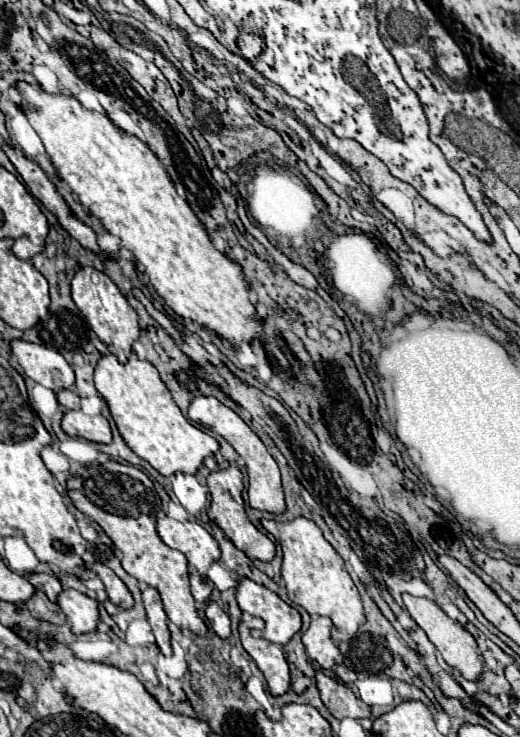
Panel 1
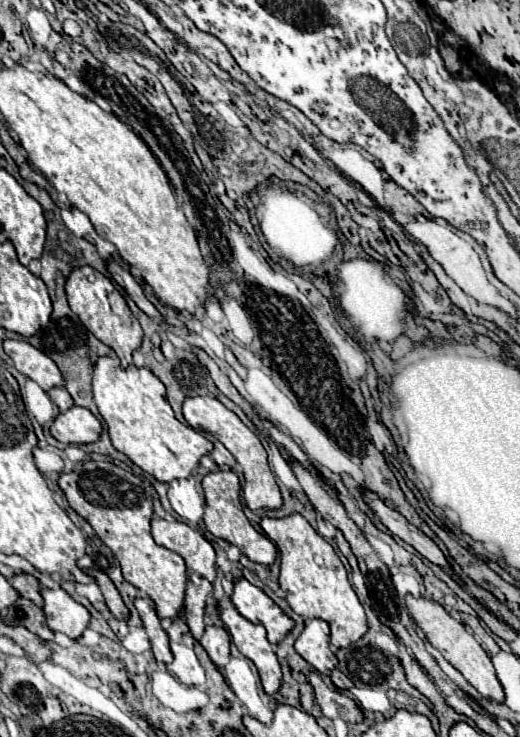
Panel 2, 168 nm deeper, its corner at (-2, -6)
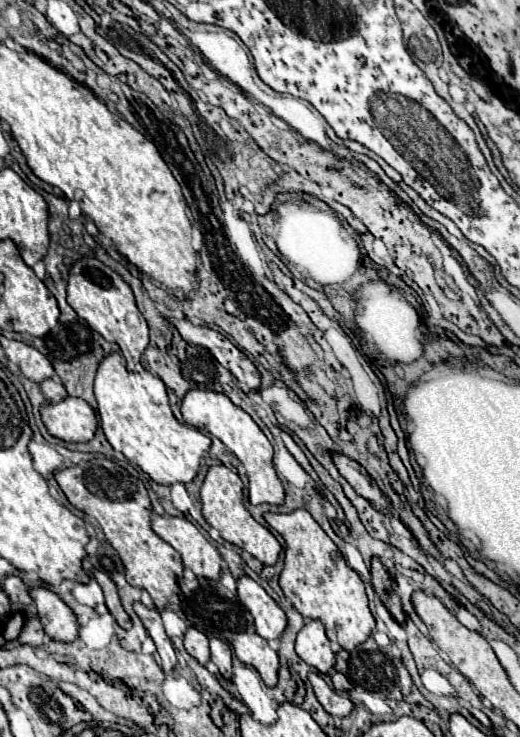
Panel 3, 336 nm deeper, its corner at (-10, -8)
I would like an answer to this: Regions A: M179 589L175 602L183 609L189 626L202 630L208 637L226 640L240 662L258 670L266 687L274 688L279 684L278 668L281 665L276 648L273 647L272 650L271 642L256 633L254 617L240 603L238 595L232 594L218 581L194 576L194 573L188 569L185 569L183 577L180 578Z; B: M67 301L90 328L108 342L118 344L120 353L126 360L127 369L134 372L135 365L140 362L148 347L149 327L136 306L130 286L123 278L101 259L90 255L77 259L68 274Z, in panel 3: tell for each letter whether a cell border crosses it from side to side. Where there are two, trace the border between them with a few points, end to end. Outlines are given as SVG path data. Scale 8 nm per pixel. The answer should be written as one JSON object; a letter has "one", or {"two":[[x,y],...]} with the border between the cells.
{"A":"one","B":"one"}

